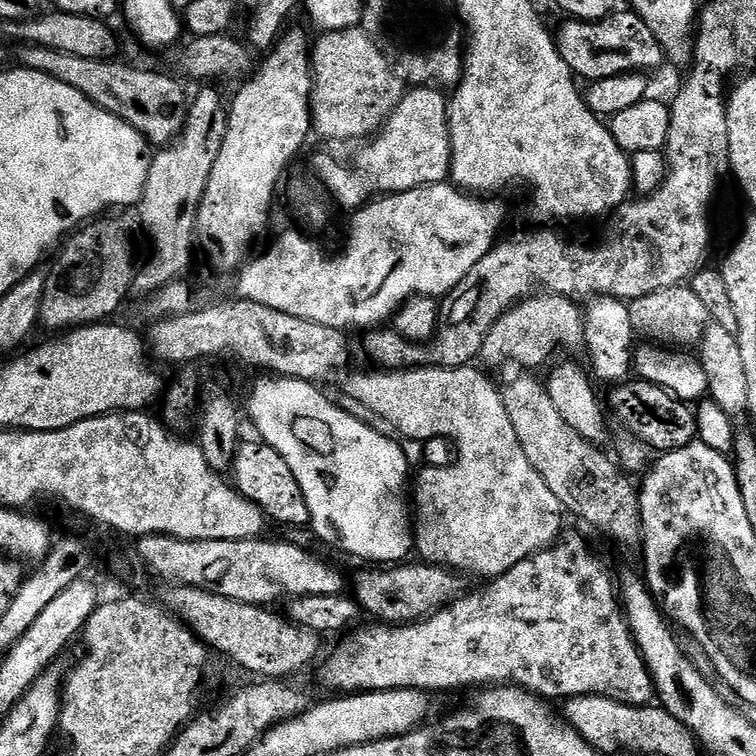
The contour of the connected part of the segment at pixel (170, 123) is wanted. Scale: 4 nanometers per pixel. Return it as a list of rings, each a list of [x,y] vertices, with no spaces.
[[[20,44],[15,48],[12,56],[19,67],[44,72],[58,82],[66,82],[66,86],[74,86],[74,90],[78,90],[90,102],[134,126],[138,134],[147,138],[149,145],[167,146],[180,137],[188,117],[190,96],[184,93],[180,85],[183,83],[175,75],[167,71],[151,72],[148,68],[135,68],[132,64],[119,64],[116,58],[74,58],[74,54],[36,44]]]

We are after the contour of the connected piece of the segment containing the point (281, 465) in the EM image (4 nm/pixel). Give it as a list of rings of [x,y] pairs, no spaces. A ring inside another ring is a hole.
[[[241,443],[236,451],[236,460],[230,471],[236,491],[241,492],[250,502],[257,504],[269,521],[307,525],[310,517],[306,498],[302,494],[302,486],[298,486],[298,478],[290,474],[290,466],[286,466],[286,458],[282,458],[278,450],[274,450],[266,443],[255,443]]]

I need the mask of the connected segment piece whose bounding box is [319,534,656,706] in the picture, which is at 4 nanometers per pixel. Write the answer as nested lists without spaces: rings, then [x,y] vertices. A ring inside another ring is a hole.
[[[561,535],[552,547],[518,562],[510,571],[502,576],[497,576],[485,588],[477,592],[469,591],[461,594],[452,601],[445,604],[439,612],[433,616],[426,616],[414,624],[385,624],[383,622],[368,622],[365,628],[356,626],[343,637],[344,640],[332,653],[323,657],[320,668],[320,680],[328,688],[337,688],[335,691],[340,694],[351,694],[353,692],[377,692],[378,690],[394,690],[395,688],[416,688],[420,692],[435,694],[435,692],[448,692],[451,688],[472,688],[477,686],[515,686],[525,688],[527,692],[535,692],[541,698],[547,698],[552,702],[560,702],[565,698],[574,696],[611,696],[619,698],[626,704],[637,706],[648,706],[653,703],[656,696],[656,685],[652,682],[652,675],[648,673],[646,662],[638,650],[636,640],[629,630],[629,624],[624,615],[622,601],[618,595],[618,584],[608,573],[608,568],[592,553],[592,548],[580,536]]]

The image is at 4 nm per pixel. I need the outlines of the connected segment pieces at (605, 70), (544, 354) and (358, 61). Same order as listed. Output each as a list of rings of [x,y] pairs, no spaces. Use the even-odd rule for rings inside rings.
[[[617,10],[601,20],[574,20],[568,18],[563,22],[565,24],[561,26],[560,33],[557,31],[554,36],[556,47],[559,48],[566,66],[570,66],[570,70],[581,81],[591,82],[602,78],[610,78],[611,76],[621,76],[627,72],[648,74],[651,73],[651,68],[658,67],[662,62],[665,63],[666,57],[663,46],[658,42],[658,38],[654,38],[647,22],[636,12]]]
[[[536,294],[520,301],[505,316],[498,318],[482,346],[479,359],[485,360],[489,369],[500,368],[508,363],[521,364],[524,370],[542,367],[563,344],[581,343],[584,322],[581,309],[576,308],[579,307],[573,301],[551,294]]]
[[[352,27],[338,30],[337,32],[325,32],[319,37],[320,41],[313,43],[310,48],[312,62],[312,95],[310,107],[312,110],[312,127],[315,135],[324,140],[360,140],[371,137],[384,127],[385,120],[392,115],[396,105],[399,104],[406,91],[406,84],[392,73],[388,65],[385,53],[377,44],[377,41],[362,29]]]

